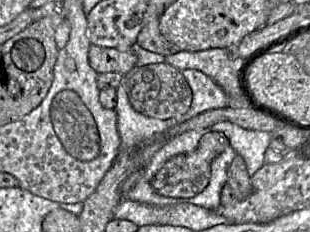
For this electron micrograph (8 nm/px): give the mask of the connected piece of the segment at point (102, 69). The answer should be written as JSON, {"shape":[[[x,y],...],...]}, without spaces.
{"shape":[[[93,44],[89,48],[88,61],[98,74],[114,72],[124,75],[137,66],[137,56],[133,50],[119,51]]]}

